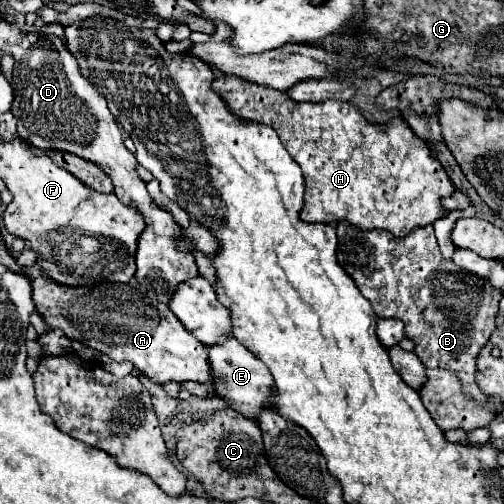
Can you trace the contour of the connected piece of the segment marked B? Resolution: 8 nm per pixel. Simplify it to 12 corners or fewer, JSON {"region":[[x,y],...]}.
{"region":[[336,224],[338,264],[462,394],[502,290],[406,238]]}

